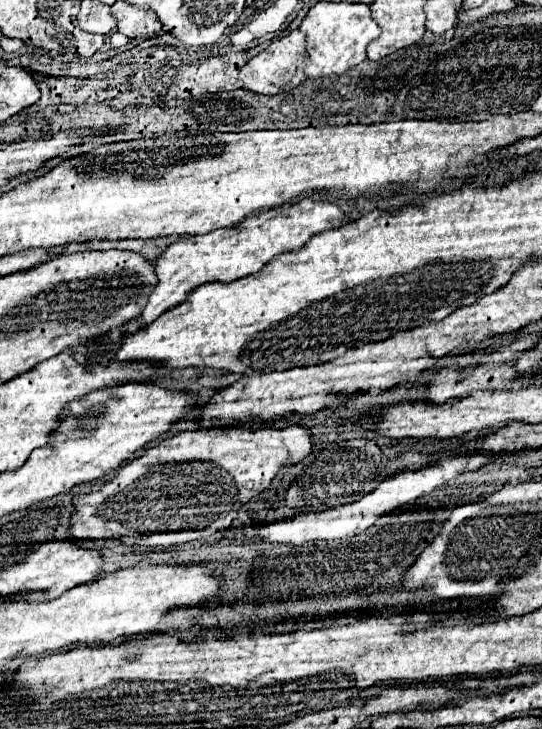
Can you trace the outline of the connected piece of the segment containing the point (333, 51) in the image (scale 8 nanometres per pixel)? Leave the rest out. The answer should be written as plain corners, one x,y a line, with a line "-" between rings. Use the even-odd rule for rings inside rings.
316,3
302,19
300,31
306,35
308,77
344,73
366,59
366,45
380,35
378,23
370,17
370,7
364,3

